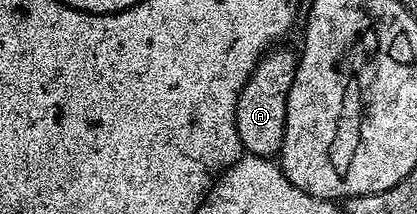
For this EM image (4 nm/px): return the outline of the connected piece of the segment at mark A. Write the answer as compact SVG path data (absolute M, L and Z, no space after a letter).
M279 48L267 51L258 60L256 69L249 75L236 99L236 131L242 150L261 158L272 158L281 150L286 127L287 97L297 71L298 54Z

